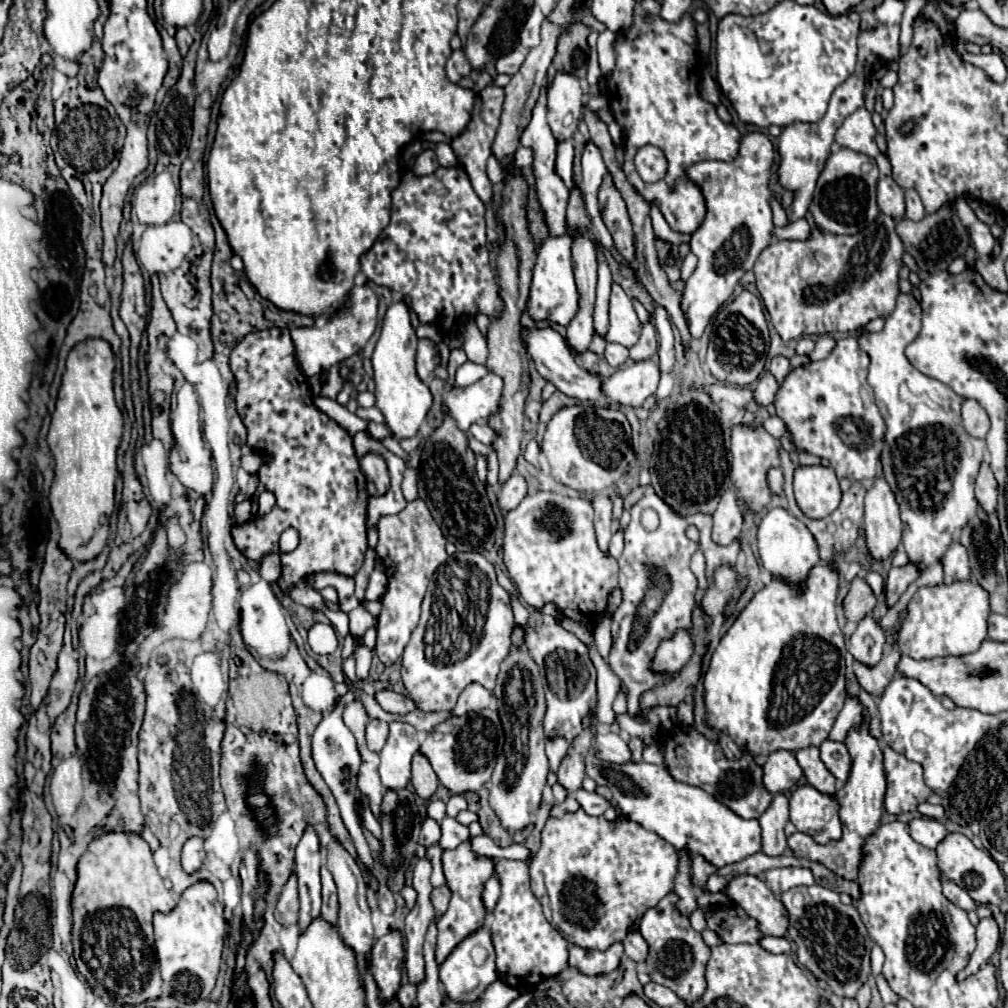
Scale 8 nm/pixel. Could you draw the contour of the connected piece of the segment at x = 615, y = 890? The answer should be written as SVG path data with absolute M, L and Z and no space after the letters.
M581 808L573 814L565 814L561 818L549 818L543 832L541 832L541 848L531 858L531 890L535 898L541 902L545 916L551 920L549 896L545 890L545 872L551 866L575 866L581 872L583 880L589 880L593 886L593 950L607 950L615 942L623 942L629 930L637 930L639 920L643 918L645 910L657 906L665 894L673 888L673 876L677 872L677 850L669 846L663 838L653 832L647 832L641 824L619 816L615 822L607 822L603 816L587 816Z

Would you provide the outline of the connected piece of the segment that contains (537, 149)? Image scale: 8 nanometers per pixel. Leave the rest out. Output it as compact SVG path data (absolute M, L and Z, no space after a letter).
M541 92L539 102L537 102L537 106L535 106L535 110L533 110L531 124L527 126L527 130L525 130L523 136L521 136L521 144L533 148L533 152L535 152L533 170L535 170L535 178L537 178L537 196L539 196L539 202L541 202L545 220L547 220L547 224L549 224L549 228L551 228L551 234L553 234L553 236L561 236L561 234L565 234L565 210L567 210L569 190L567 190L565 182L559 178L559 174L557 174L557 170L555 170L555 158L557 158L557 146L559 146L559 142L553 138L553 134L551 134L551 130L549 130L549 124L547 124L547 120L545 120L545 110L547 110L545 106L547 106L545 92Z

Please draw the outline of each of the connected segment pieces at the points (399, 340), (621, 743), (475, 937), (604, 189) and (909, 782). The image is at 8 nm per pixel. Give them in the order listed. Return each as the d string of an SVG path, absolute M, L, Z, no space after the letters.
M399 300L387 308L381 336L377 340L375 352L371 356L373 362L373 380L375 380L375 406L383 412L387 426L393 430L395 438L411 438L417 434L419 426L423 424L429 408L431 408L431 392L429 388L417 378L415 370L415 352L417 352L417 334L411 324L409 306Z
M613 732L595 736L595 752L599 758L603 758L607 762L615 762L615 764L631 762L631 748L627 746L625 740L621 740L621 736L617 736Z
M483 924L479 930L475 930L455 946L455 950L441 964L439 978L445 984L447 996L457 1002L475 1002L485 992L485 988L499 978L495 968L495 950L487 924Z
M609 176L603 180L603 184L599 188L599 204L601 204L603 222L615 240L615 248L627 260L633 260L635 258L635 236L631 230L629 214L627 214L621 194L615 190Z
M885 748L885 776L887 776L887 794L885 810L889 814L907 814L917 808L919 802L925 802L931 794L931 788L923 780L921 764L907 760L903 754L897 754L893 748Z

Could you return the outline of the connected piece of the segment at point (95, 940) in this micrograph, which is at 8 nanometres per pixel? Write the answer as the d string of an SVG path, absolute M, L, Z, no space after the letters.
M111 832L95 838L77 864L77 884L73 892L73 952L77 970L85 976L93 992L107 994L115 1006L135 1006L163 996L163 980L157 966L157 952L153 944L153 914L169 914L177 904L171 890L165 888L153 864L149 844L137 834Z

